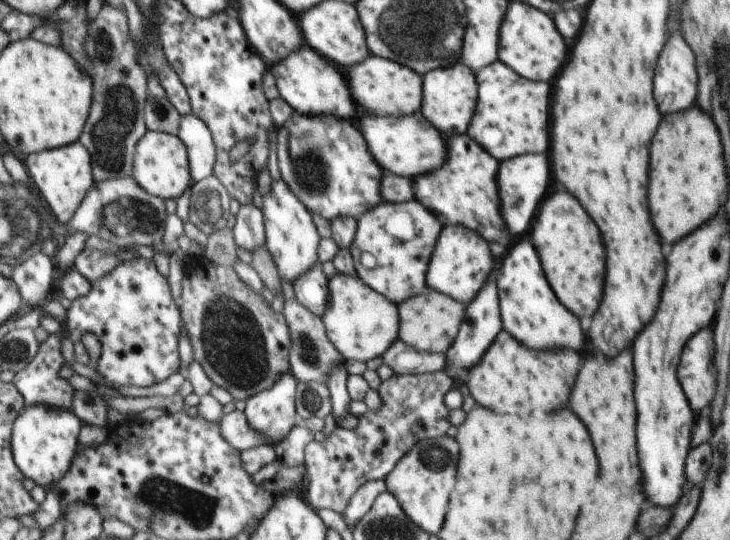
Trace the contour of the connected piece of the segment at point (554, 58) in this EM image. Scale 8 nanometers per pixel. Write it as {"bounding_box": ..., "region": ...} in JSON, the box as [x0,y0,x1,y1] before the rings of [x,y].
{"bounding_box":[498,1,566,82],"region":[[[510,1],[499,29],[498,59],[520,77],[550,82],[566,60],[566,42],[554,30],[552,16],[521,1]]]}

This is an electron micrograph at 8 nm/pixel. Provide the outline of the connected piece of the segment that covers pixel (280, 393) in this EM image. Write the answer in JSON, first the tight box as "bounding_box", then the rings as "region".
{"bounding_box":[245,373,298,444],"region":[[[282,373],[275,380],[272,387],[254,394],[246,401],[245,418],[257,432],[260,432],[266,439],[267,444],[276,444],[285,439],[293,427],[297,424],[298,414],[295,410],[295,397],[298,382],[290,373]]]}

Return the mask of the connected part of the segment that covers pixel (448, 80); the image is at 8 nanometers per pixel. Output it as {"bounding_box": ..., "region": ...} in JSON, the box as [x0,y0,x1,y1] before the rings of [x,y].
{"bounding_box":[420,61,478,136],"region":[[[459,61],[448,67],[439,67],[421,76],[420,112],[427,122],[443,136],[465,135],[473,118],[478,86],[475,74]]]}

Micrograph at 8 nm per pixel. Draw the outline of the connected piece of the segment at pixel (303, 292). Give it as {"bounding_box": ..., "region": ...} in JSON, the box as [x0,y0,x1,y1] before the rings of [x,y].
{"bounding_box":[291,263,329,318],"region":[[[315,263],[291,284],[294,287],[296,301],[315,316],[322,318],[329,294],[322,264]]]}

